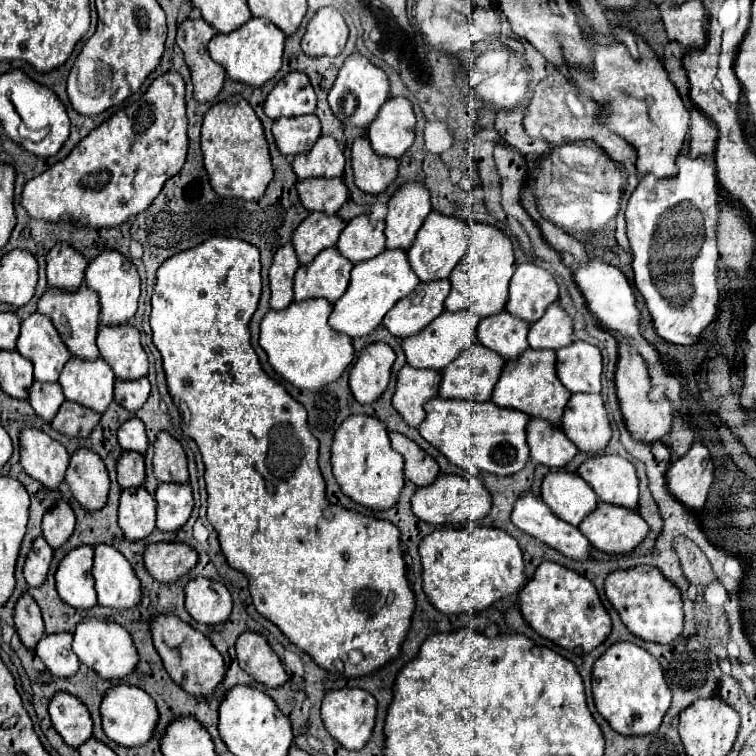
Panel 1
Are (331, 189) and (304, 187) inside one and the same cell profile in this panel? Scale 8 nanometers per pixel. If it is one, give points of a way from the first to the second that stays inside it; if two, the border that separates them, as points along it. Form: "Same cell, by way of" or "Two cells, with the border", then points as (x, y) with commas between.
Same cell, by way of (317, 193)

